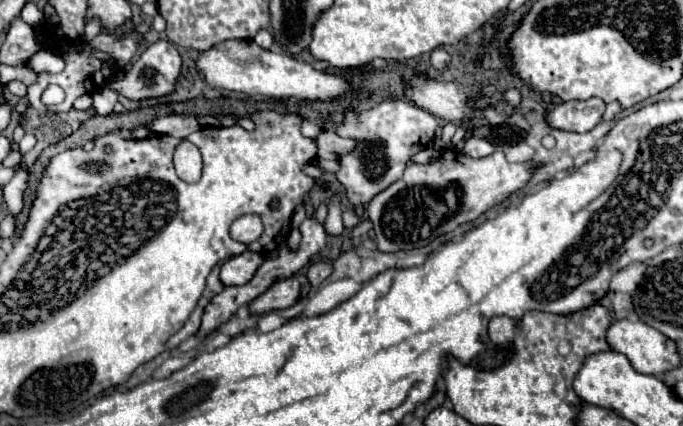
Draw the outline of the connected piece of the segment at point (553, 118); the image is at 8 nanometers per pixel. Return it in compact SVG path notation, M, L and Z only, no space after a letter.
M601 98L589 100L569 100L559 104L547 118L549 126L569 132L589 132L601 122L605 112L605 102Z

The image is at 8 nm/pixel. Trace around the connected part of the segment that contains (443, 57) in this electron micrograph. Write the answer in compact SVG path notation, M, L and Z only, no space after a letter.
M435 48L433 52L431 52L431 64L439 70L439 72L443 72L445 68L447 68L447 62L451 60L451 56L447 54L447 50L443 50L443 48Z

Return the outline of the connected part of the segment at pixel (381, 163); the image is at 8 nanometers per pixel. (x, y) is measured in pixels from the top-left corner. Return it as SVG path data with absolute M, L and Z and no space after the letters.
M385 100L369 110L351 108L343 112L343 120L335 126L335 132L341 138L355 140L357 146L349 154L339 156L339 170L335 176L349 192L351 206L369 204L373 196L399 180L411 156L425 150L433 140L437 126L439 120L433 114L405 100Z

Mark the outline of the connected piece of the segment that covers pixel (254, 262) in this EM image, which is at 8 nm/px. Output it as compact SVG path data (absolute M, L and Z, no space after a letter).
M243 252L243 254L227 260L221 266L219 280L225 286L241 286L241 284L247 284L253 278L253 274L257 272L257 268L261 266L261 262L263 262L263 256L261 254L257 254L257 252Z

